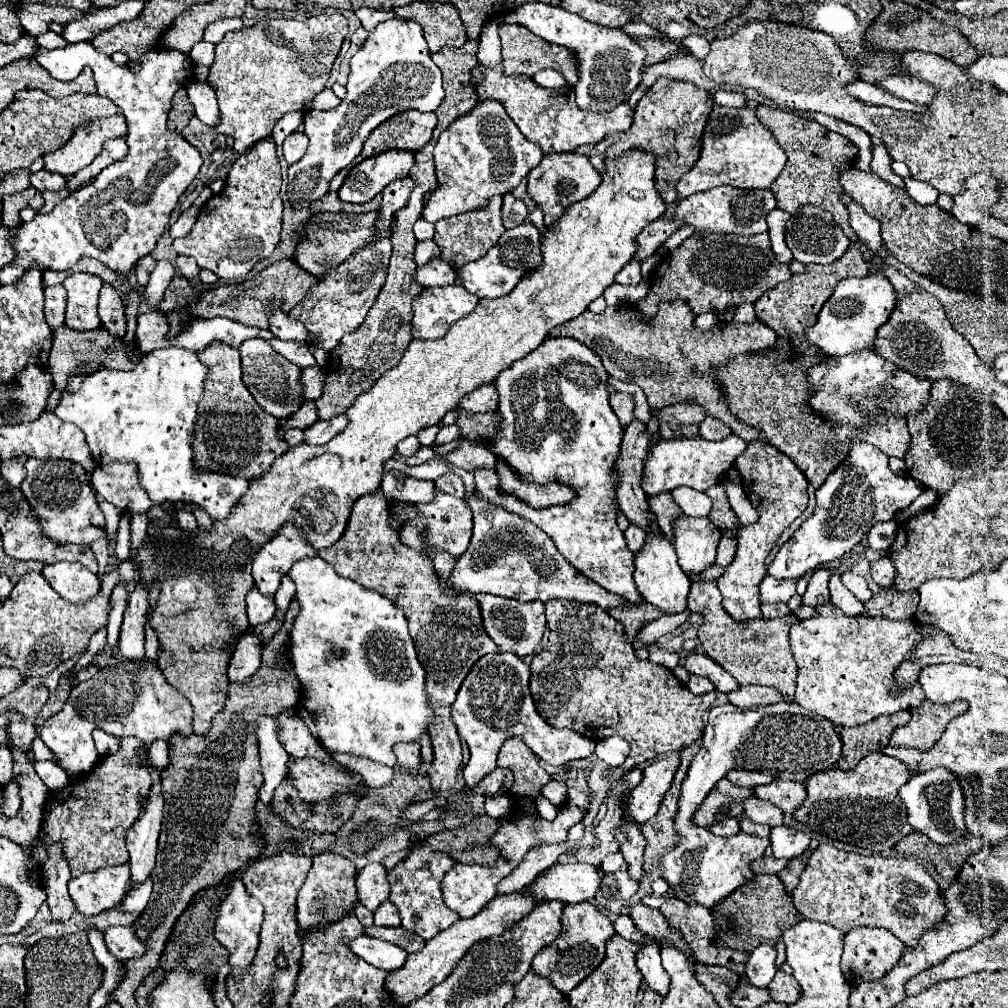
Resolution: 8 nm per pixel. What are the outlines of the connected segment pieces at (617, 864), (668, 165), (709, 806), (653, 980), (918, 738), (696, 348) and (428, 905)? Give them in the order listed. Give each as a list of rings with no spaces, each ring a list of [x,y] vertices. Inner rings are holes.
[[[616,852],[616,854],[608,854],[608,856],[602,860],[600,868],[602,868],[606,874],[610,874],[610,872],[618,872],[618,870],[626,870],[626,860],[622,858],[620,852]]]
[[[658,80],[636,104],[634,110],[634,122],[626,132],[610,134],[602,140],[602,146],[580,146],[576,148],[576,154],[602,154],[608,148],[608,156],[618,158],[620,154],[626,154],[632,148],[638,148],[642,152],[654,154],[654,182],[656,190],[662,196],[666,204],[674,202],[678,198],[676,194],[676,182],[688,172],[688,168],[698,160],[700,156],[700,144],[702,144],[702,132],[708,120],[708,114],[712,110],[710,94],[702,88],[694,88],[692,84],[678,82],[678,80]]]
[[[726,778],[718,780],[716,788],[710,790],[702,806],[698,806],[698,812],[694,814],[694,824],[710,828],[720,820],[742,816],[742,800],[746,796],[752,796],[750,788],[738,788],[734,784],[728,784]]]
[[[646,940],[640,944],[640,950],[636,954],[636,964],[644,976],[644,980],[650,984],[652,990],[666,996],[668,992],[668,974],[660,964],[660,944],[654,940]]]
[[[924,700],[924,704],[910,708],[910,722],[904,728],[896,728],[888,744],[898,748],[928,750],[938,742],[948,722],[962,712],[966,712],[964,700],[956,700],[950,704],[934,704],[930,700]]]
[[[674,300],[670,304],[662,302],[658,314],[652,318],[642,316],[642,312],[632,304],[620,304],[608,306],[600,314],[586,310],[582,316],[552,328],[550,336],[576,338],[592,348],[602,358],[602,364],[612,378],[630,380],[644,390],[652,410],[678,402],[694,402],[702,406],[708,416],[714,416],[730,426],[746,444],[756,440],[768,442],[762,432],[756,432],[750,424],[744,424],[730,412],[716,370],[724,368],[740,354],[766,352],[776,344],[778,334],[760,320],[754,320],[754,324],[742,328],[734,328],[732,324],[716,324],[712,330],[700,334],[692,326],[694,318],[696,316],[682,300]]]
[[[416,846],[416,848],[412,848],[410,856],[402,864],[394,866],[388,872],[390,900],[394,900],[394,904],[400,912],[402,926],[416,932],[424,940],[434,938],[438,932],[446,930],[450,924],[454,924],[460,918],[456,912],[452,912],[444,904],[444,898],[440,892],[442,878],[452,866],[454,866],[454,860],[450,860],[450,856],[440,854],[440,852],[432,852],[426,846]]]

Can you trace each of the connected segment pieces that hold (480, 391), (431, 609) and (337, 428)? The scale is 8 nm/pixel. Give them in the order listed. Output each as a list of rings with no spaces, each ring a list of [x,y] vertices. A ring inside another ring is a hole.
[[[484,384],[480,388],[476,388],[474,392],[470,392],[470,396],[462,398],[460,408],[464,408],[466,412],[494,412],[498,410],[498,390],[494,384]]]
[[[382,488],[358,498],[352,506],[352,514],[342,538],[334,546],[318,550],[318,556],[330,562],[340,576],[350,578],[368,590],[376,590],[382,596],[388,596],[398,608],[402,608],[408,620],[410,636],[416,644],[418,660],[422,660],[422,666],[426,668],[426,690],[430,692],[430,702],[438,712],[432,738],[434,762],[428,770],[428,776],[432,790],[440,794],[454,786],[462,764],[462,746],[458,730],[450,720],[450,706],[456,700],[456,692],[472,664],[484,654],[498,652],[498,648],[482,628],[478,602],[470,600],[468,596],[450,598],[442,594],[438,582],[434,580],[434,568],[426,564],[426,558],[400,542],[400,532],[388,522],[388,506],[390,504],[384,498]]]
[[[338,414],[330,420],[318,420],[314,422],[310,428],[304,430],[306,436],[306,444],[326,444],[328,440],[332,440],[338,432],[342,432],[348,426],[348,416],[346,414]]]

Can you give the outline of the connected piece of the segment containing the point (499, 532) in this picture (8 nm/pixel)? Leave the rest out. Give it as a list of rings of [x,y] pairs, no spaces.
[[[458,472],[458,476],[466,484],[466,500],[474,512],[474,534],[468,550],[460,556],[454,572],[450,576],[450,584],[458,592],[488,592],[504,598],[514,598],[520,602],[548,602],[548,600],[574,600],[578,604],[594,604],[604,610],[610,608],[628,608],[632,602],[624,600],[618,594],[604,590],[594,584],[586,576],[582,576],[576,568],[572,568],[566,558],[560,556],[554,542],[540,532],[528,520],[506,512],[484,500],[474,498],[474,476],[468,472]]]

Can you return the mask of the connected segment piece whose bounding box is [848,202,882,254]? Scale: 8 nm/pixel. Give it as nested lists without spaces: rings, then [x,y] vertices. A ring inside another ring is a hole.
[[[854,202],[848,204],[848,212],[850,212],[850,226],[854,228],[854,232],[858,234],[858,240],[862,242],[862,246],[870,252],[878,252],[882,246],[882,238],[880,238],[880,224],[876,218],[872,218],[870,214],[862,212],[862,208]]]

